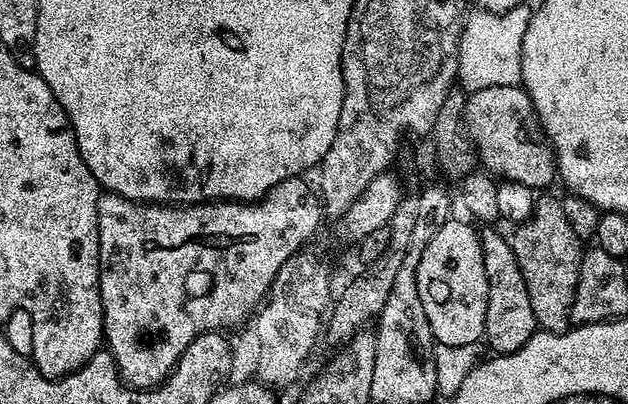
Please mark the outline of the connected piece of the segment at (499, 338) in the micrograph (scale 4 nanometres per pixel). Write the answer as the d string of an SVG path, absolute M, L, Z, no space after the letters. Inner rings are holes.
M492 225L485 226L479 232L480 248L486 265L486 281L488 282L488 300L486 301L486 325L484 339L493 348L493 352L509 355L530 337L538 328L534 309L530 309L530 293L526 293L526 281L522 281L522 269L518 269L518 257L514 257L514 249L507 234L503 235Z

